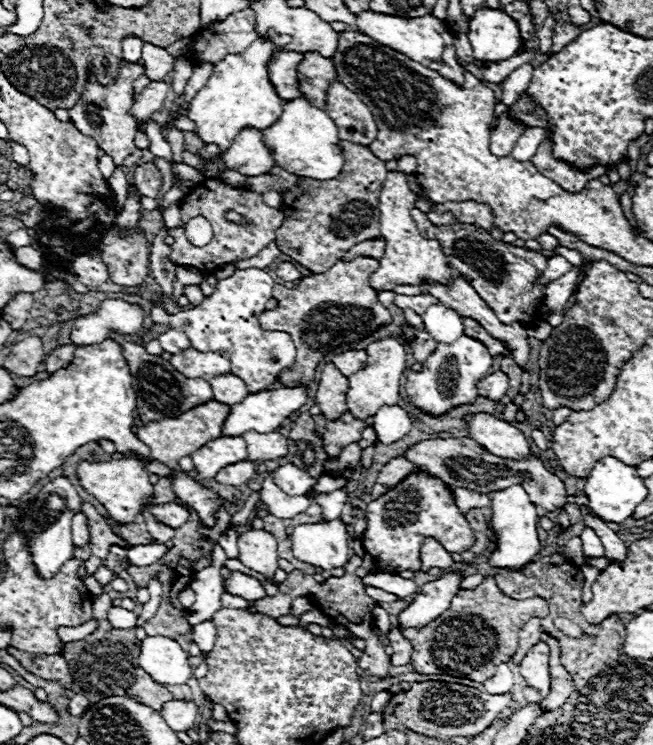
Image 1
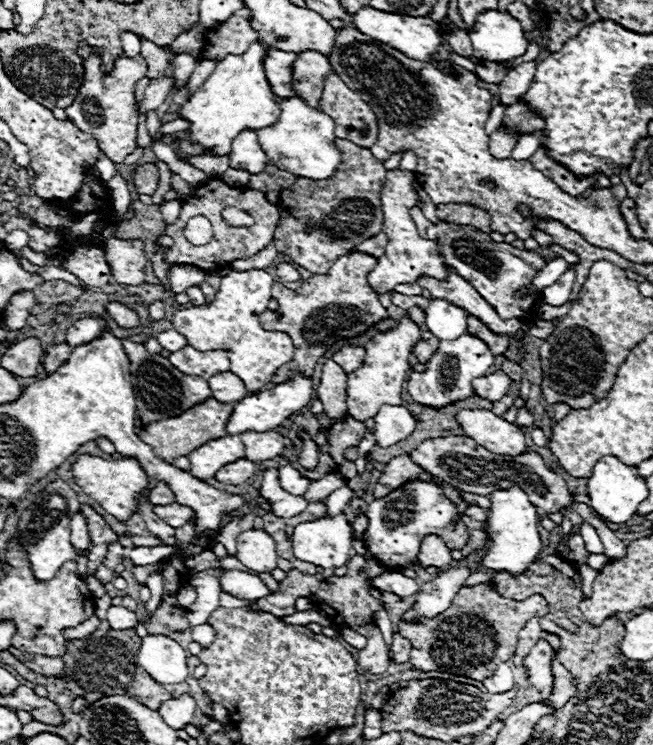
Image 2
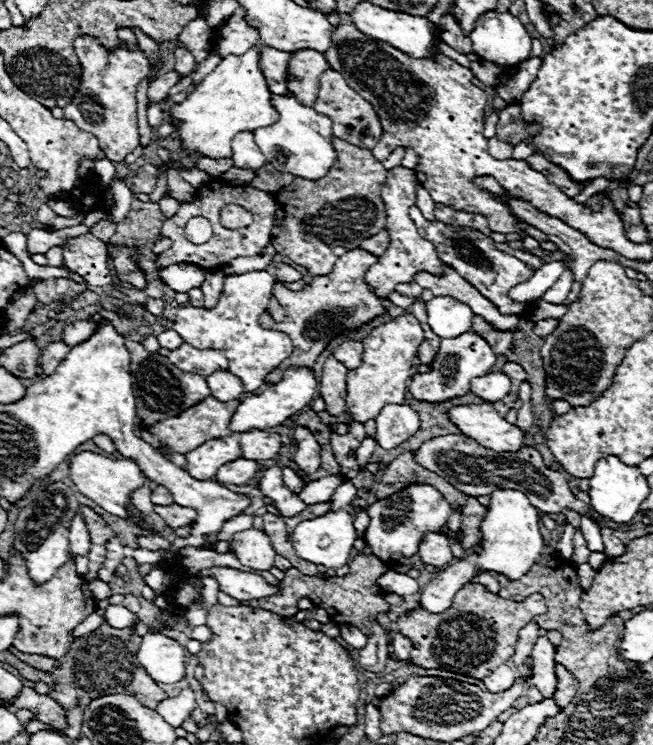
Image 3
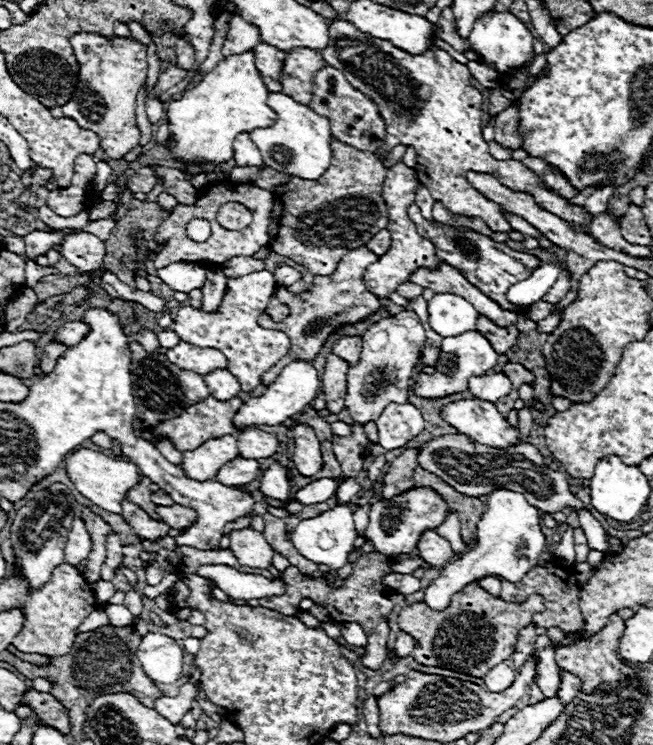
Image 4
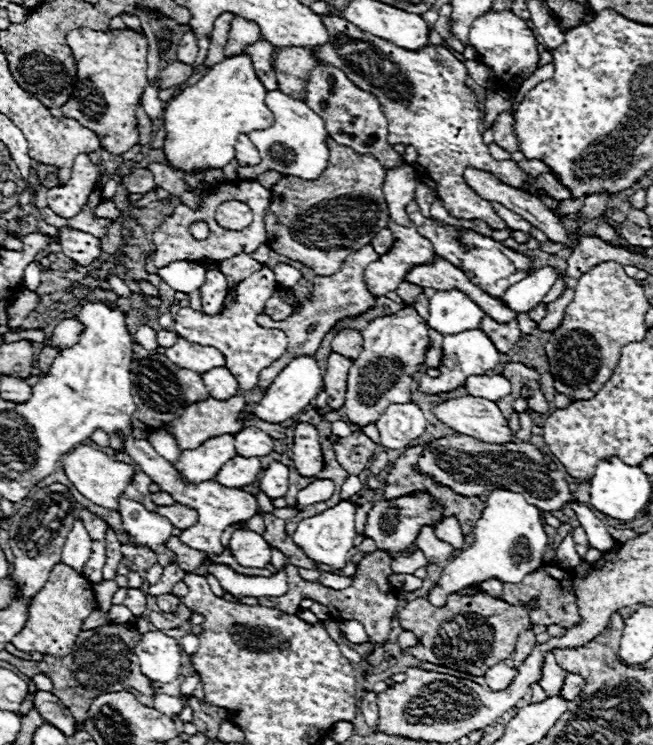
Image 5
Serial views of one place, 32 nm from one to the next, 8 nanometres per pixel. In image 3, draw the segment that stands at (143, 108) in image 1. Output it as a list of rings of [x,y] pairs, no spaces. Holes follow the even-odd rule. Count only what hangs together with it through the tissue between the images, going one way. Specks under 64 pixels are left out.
[[[170,70],[170,72],[166,72],[164,76],[158,76],[152,84],[150,84],[150,88],[148,88],[148,102],[158,102],[158,100],[162,100],[164,96],[166,96],[166,92],[174,86],[174,84],[178,84],[180,82],[180,74],[176,72],[176,70]]]

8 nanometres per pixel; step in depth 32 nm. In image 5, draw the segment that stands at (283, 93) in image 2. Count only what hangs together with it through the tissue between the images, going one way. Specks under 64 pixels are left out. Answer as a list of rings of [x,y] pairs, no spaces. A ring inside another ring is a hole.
[[[260,38],[258,42],[254,42],[252,46],[248,46],[240,52],[240,54],[248,54],[252,58],[252,66],[254,66],[258,78],[264,82],[266,90],[278,90],[278,82],[276,82],[274,66],[272,66],[272,52],[274,52],[274,46],[270,42],[266,42],[264,38]]]

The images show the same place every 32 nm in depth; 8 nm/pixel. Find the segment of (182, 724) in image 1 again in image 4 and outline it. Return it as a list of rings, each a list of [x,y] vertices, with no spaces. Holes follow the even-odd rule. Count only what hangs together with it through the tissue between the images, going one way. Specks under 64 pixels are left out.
[[[190,678],[188,684],[182,686],[182,690],[180,690],[178,696],[174,696],[174,698],[170,698],[170,696],[160,696],[160,698],[156,700],[156,706],[154,706],[154,708],[156,708],[164,718],[168,718],[172,724],[180,722],[182,716],[184,716],[184,712],[192,708],[192,700],[196,698],[196,684],[198,684],[198,680],[196,680],[196,678]]]

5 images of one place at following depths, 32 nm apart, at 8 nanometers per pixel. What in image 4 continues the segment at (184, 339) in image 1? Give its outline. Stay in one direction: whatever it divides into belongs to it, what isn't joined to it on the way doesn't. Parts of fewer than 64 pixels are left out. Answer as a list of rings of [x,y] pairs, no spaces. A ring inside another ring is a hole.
[[[164,330],[164,332],[158,332],[158,342],[162,348],[172,348],[180,342],[180,336],[172,330]]]

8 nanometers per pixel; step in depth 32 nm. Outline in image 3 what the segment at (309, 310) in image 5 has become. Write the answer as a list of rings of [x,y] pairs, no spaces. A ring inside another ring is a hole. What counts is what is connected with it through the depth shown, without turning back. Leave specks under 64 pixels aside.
[[[350,250],[348,254],[344,254],[344,258],[340,258],[340,262],[336,262],[332,274],[326,276],[314,276],[312,284],[306,286],[300,292],[292,292],[286,286],[282,286],[280,282],[276,282],[274,286],[274,296],[278,298],[278,302],[286,308],[286,318],[282,322],[274,322],[272,316],[268,312],[264,312],[260,316],[260,326],[270,328],[270,330],[282,330],[290,336],[292,340],[292,354],[280,364],[276,366],[268,376],[266,382],[272,384],[276,380],[282,378],[284,368],[290,362],[316,362],[316,358],[320,356],[320,352],[326,348],[326,344],[330,342],[332,336],[338,336],[342,332],[346,332],[348,328],[358,328],[362,324],[366,324],[368,320],[372,320],[374,316],[382,314],[384,308],[378,300],[378,296],[374,292],[370,292],[364,274],[368,270],[368,266],[372,266],[378,258],[366,250]]]

